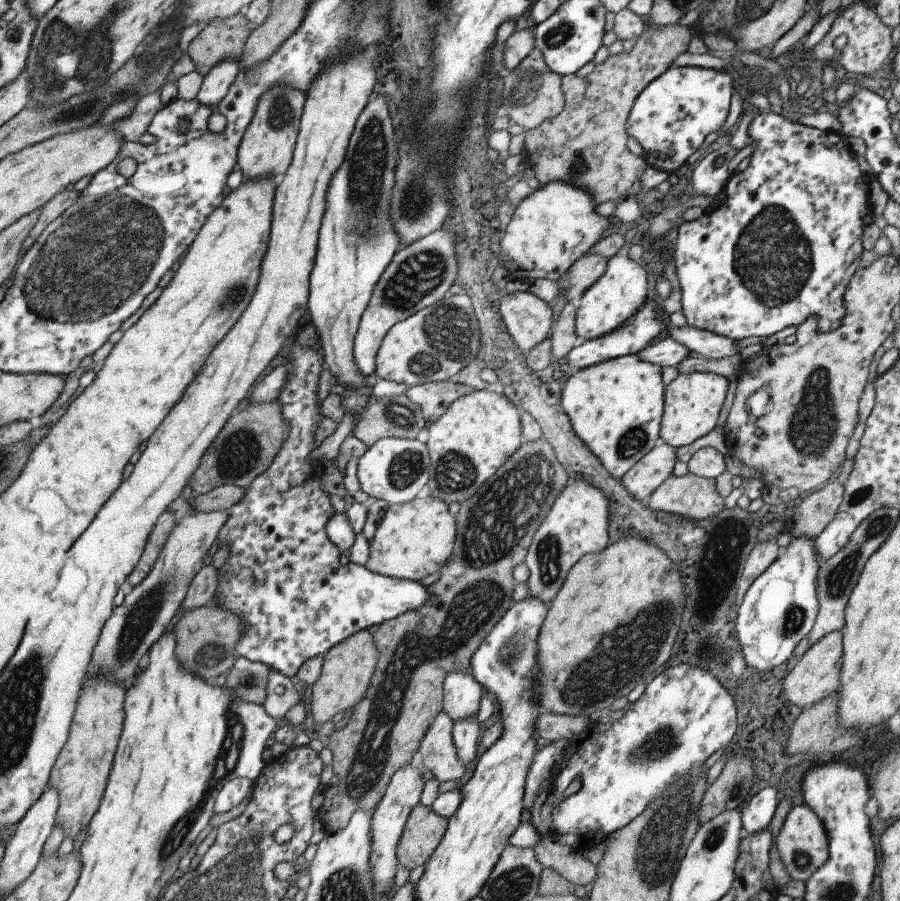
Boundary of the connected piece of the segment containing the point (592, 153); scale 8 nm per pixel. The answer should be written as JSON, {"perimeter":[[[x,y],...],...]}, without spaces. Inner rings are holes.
{"perimeter":[[[655,26],[645,29],[633,48],[608,56],[587,76],[569,74],[561,77],[564,108],[560,114],[541,122],[536,128],[524,131],[523,162],[531,166],[537,179],[537,188],[552,182],[573,184],[589,192],[596,205],[613,201],[619,196],[635,194],[641,190],[641,174],[646,163],[627,150],[625,122],[637,96],[673,64],[673,60],[686,52],[692,36],[689,27]]]}

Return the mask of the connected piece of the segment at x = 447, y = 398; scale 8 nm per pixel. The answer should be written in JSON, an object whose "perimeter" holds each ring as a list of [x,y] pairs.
{"perimeter":[[[450,378],[445,381],[407,386],[405,396],[419,406],[424,414],[424,420],[429,420],[431,423],[445,412],[447,404],[451,404],[453,400],[457,400],[473,390],[474,388],[468,383],[458,384],[455,379]]]}

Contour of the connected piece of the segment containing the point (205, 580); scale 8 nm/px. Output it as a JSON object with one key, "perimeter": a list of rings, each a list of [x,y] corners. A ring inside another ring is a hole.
{"perimeter":[[[212,565],[203,566],[189,584],[181,607],[189,610],[211,604],[217,588],[217,569]]]}

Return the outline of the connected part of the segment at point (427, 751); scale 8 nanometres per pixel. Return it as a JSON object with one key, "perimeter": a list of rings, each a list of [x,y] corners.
{"perimeter":[[[445,710],[435,716],[430,728],[419,742],[422,767],[429,770],[439,783],[465,780],[468,766],[457,760],[457,750],[452,742],[452,721]]]}

